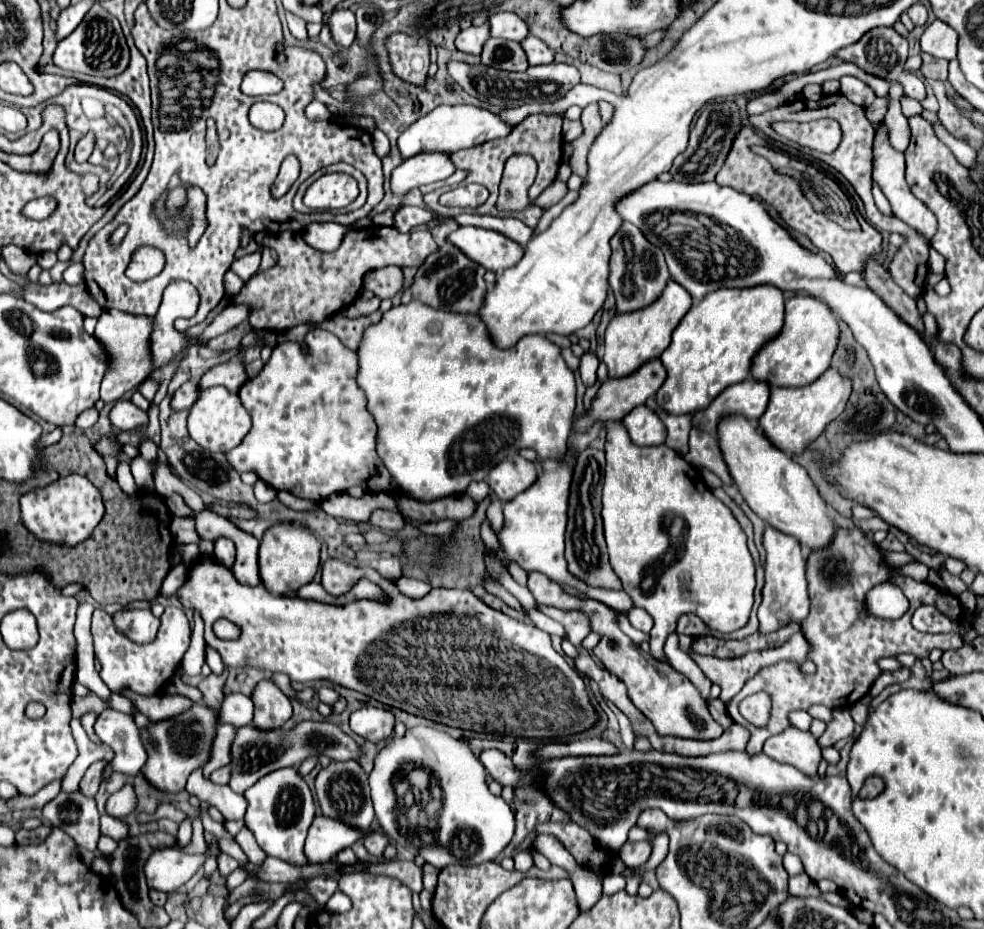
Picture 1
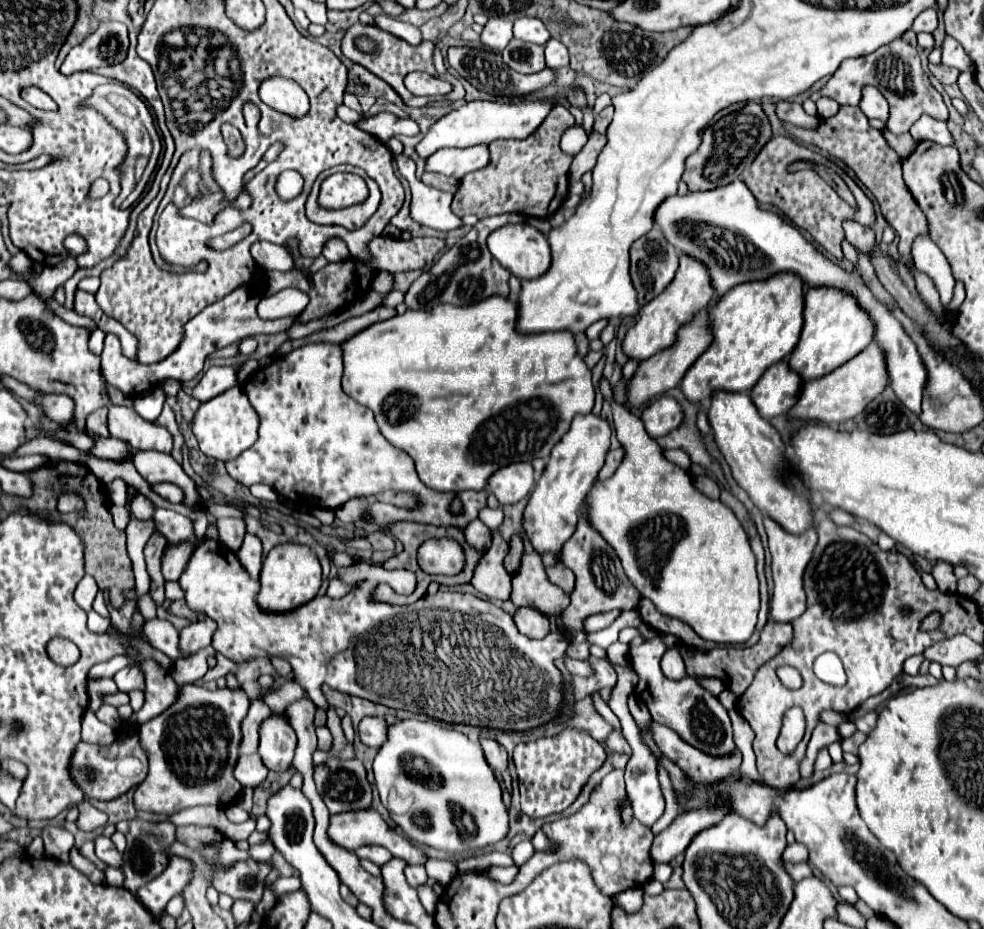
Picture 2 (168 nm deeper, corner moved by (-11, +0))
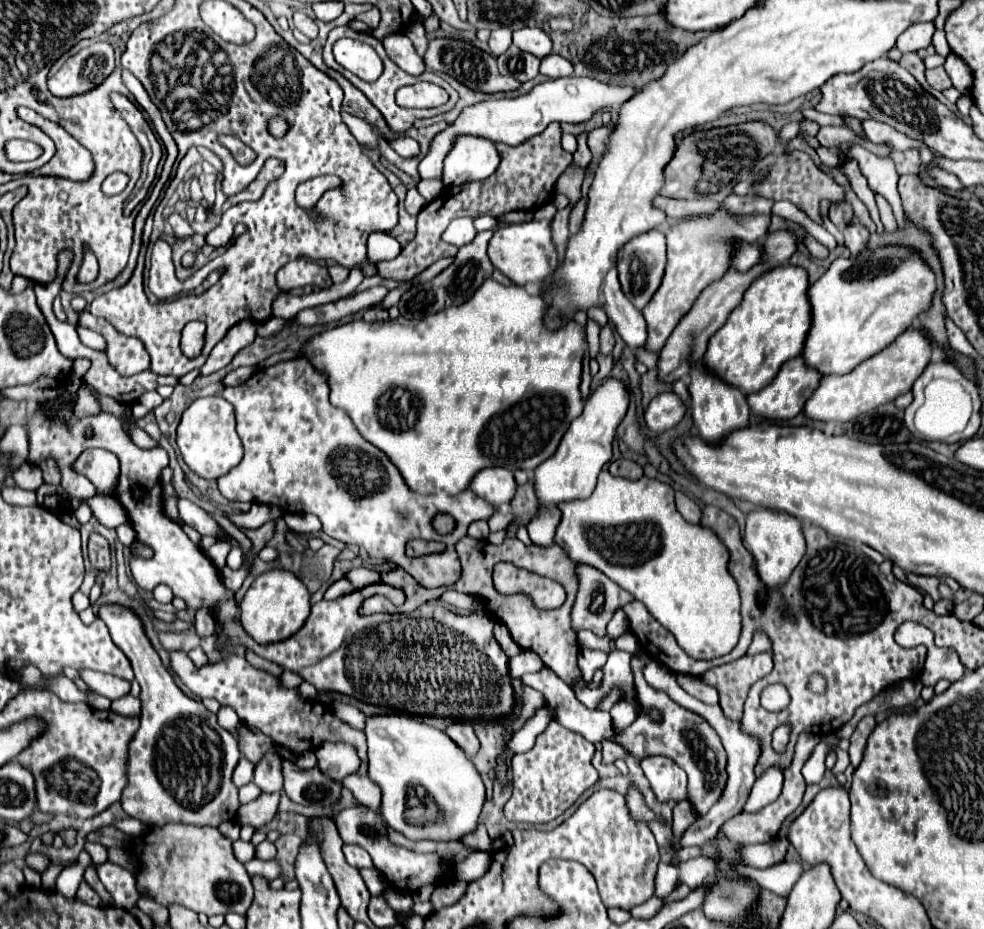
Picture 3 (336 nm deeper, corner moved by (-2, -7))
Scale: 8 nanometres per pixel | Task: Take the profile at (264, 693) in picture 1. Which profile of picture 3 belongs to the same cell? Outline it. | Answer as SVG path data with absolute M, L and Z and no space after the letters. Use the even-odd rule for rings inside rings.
M266 752L262 760L254 768L254 784L264 792L280 792L282 790L282 758L278 752Z

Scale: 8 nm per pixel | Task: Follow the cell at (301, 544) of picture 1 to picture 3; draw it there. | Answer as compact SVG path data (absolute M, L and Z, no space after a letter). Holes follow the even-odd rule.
M272 568L260 574L240 602L240 622L244 630L260 644L278 642L292 636L294 632L298 632L298 628L302 628L304 620L308 618L308 612L310 612L308 588L294 572L282 568Z

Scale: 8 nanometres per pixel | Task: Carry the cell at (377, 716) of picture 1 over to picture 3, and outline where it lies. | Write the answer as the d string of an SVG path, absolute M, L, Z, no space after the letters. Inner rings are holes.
M326 742L316 750L316 756L318 768L334 780L342 780L346 774L358 772L360 766L358 754L346 742Z

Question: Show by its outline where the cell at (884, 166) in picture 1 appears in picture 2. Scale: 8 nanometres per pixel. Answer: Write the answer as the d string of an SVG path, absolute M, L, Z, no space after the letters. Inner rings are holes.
M895 39L889 45L883 45L881 49L877 49L875 53L871 53L867 57L857 57L857 59L843 61L841 67L835 71L835 75L825 83L825 87L821 91L813 93L811 99L817 101L821 97L831 97L839 105L859 105L861 89L865 85L873 85L887 99L889 109L891 109L891 115L889 115L889 121L887 121L887 129L891 133L895 133L895 135L907 133L909 127L923 113L929 115L929 117L941 119L941 121L949 119L949 109L943 103L943 97L929 83L929 77L925 75L925 71L921 67L917 49L911 47L909 43L901 41L901 39Z

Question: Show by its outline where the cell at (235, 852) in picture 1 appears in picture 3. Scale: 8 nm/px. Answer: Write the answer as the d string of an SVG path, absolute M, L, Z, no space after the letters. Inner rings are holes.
M264 840L262 844L256 846L256 858L260 858L260 860L270 860L270 858L274 858L274 856L276 856L276 848L274 848L272 842Z

